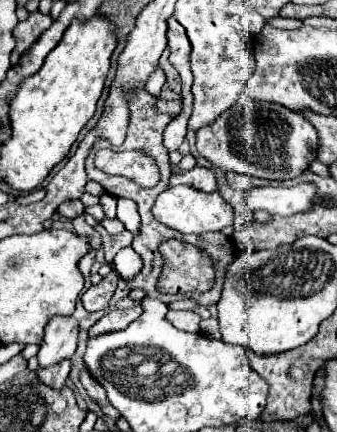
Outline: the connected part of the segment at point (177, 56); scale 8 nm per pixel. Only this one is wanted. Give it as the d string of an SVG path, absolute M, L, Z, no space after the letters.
M174 16L168 18L166 36L168 36L168 46L172 50L170 62L182 76L182 104L192 104L192 100L190 100L192 76L190 76L190 62L188 62L190 60L190 42L184 32L184 26Z

